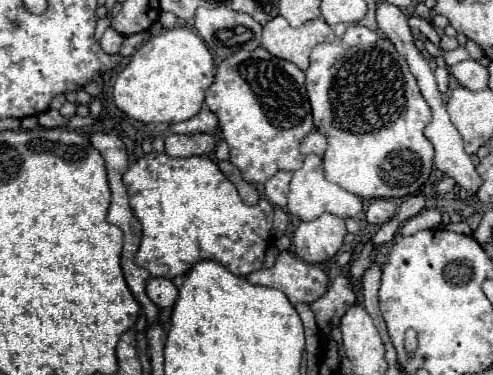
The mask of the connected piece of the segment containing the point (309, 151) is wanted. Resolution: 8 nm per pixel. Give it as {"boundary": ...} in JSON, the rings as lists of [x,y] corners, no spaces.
{"boundary":[[[313,131],[311,135],[307,135],[305,139],[303,139],[303,143],[301,143],[301,153],[307,157],[307,155],[319,155],[319,157],[323,157],[323,153],[325,153],[325,149],[327,149],[327,139],[319,133],[319,131]]]}

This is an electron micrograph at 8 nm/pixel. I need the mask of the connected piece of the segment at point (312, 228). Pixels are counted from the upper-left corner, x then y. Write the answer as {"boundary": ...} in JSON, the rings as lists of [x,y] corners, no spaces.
{"boundary":[[[323,213],[315,221],[297,227],[293,235],[295,255],[307,263],[325,263],[339,251],[345,235],[345,221],[337,215]]]}

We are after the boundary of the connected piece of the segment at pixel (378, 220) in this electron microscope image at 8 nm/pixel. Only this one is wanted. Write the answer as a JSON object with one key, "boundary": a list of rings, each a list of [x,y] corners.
{"boundary":[[[375,199],[367,209],[367,221],[375,225],[387,223],[397,213],[397,205],[391,199]]]}

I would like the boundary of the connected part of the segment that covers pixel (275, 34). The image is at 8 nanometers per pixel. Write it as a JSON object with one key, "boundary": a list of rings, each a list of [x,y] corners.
{"boundary":[[[281,15],[263,27],[261,45],[275,57],[295,63],[301,71],[309,65],[311,49],[317,43],[333,41],[335,33],[323,19],[313,19],[301,27],[291,27]]]}

